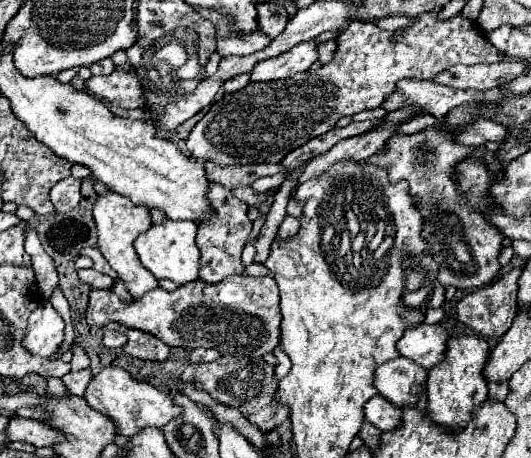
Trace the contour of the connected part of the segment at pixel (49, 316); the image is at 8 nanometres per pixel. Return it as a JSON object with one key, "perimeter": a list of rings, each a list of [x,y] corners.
{"perimeter":[[[42,303],[38,309],[30,313],[28,333],[24,345],[30,353],[40,357],[54,355],[64,341],[64,319],[52,307],[52,303]]]}

